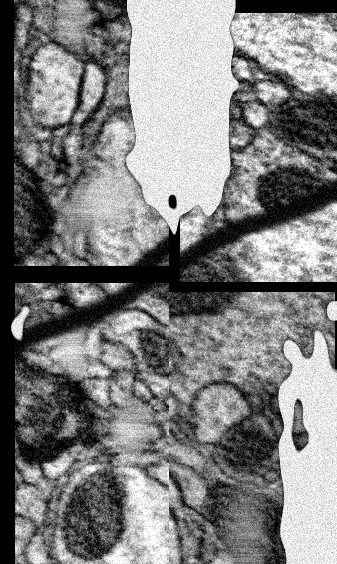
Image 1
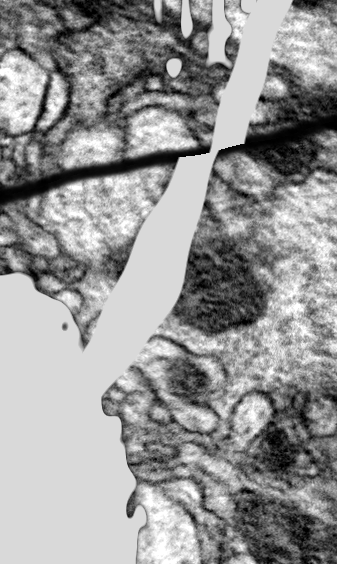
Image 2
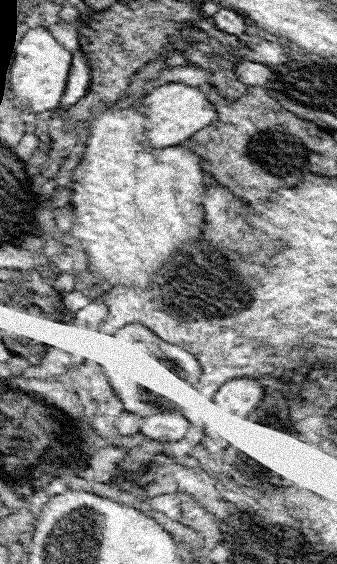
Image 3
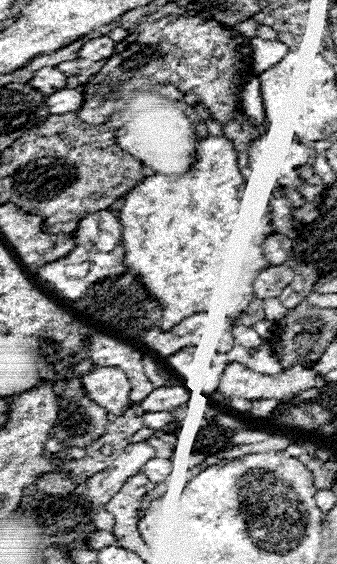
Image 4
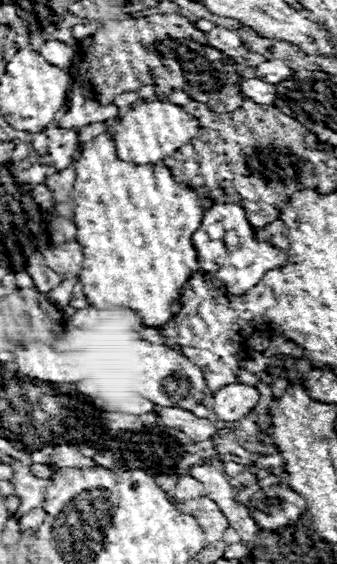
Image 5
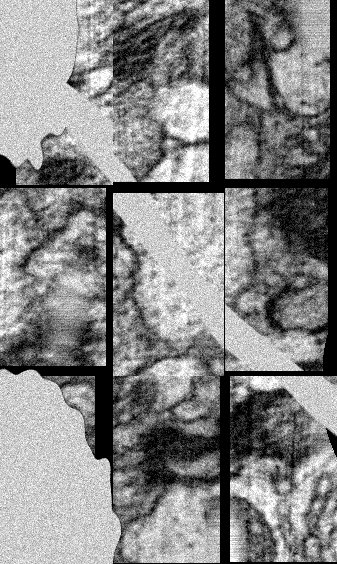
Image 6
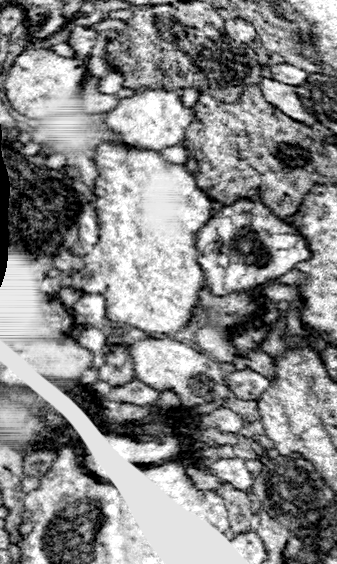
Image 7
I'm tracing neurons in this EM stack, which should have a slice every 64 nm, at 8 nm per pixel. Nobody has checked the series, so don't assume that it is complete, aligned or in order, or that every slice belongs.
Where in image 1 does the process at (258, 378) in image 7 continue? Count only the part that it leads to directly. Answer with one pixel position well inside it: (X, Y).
(218, 407)

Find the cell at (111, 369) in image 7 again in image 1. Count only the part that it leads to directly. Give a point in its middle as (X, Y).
(121, 389)

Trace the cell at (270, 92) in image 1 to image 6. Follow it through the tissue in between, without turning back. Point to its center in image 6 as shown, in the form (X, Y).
(84, 60)

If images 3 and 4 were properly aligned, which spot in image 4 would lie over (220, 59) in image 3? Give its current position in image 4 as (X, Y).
(108, 86)

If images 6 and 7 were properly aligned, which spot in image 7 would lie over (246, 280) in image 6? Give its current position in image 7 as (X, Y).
(96, 286)

